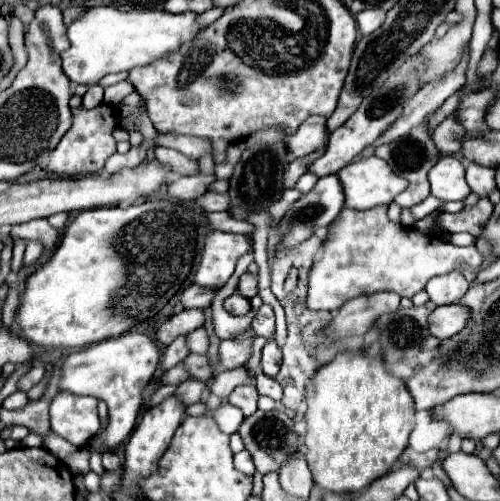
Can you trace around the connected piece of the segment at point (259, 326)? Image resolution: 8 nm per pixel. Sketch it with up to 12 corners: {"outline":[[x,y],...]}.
{"outline":[[264,304],[252,322],[256,336],[274,338],[276,320],[272,306]]}

